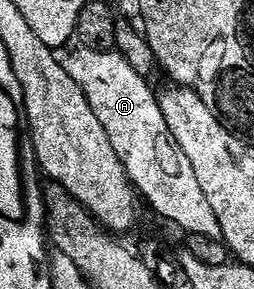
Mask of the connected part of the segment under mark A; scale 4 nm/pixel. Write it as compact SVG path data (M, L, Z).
M76 47L66 57L64 66L70 79L74 79L74 83L82 87L86 99L90 99L90 107L94 107L94 115L98 115L98 123L106 127L106 135L110 135L110 143L120 156L128 180L136 186L139 196L147 204L148 201L152 204L158 216L185 229L185 234L223 238L218 215L214 215L206 195L202 195L202 187L194 176L194 167L190 167L190 159L182 155L182 147L178 147L170 135L157 94L152 94L149 82L115 51L103 53Z

